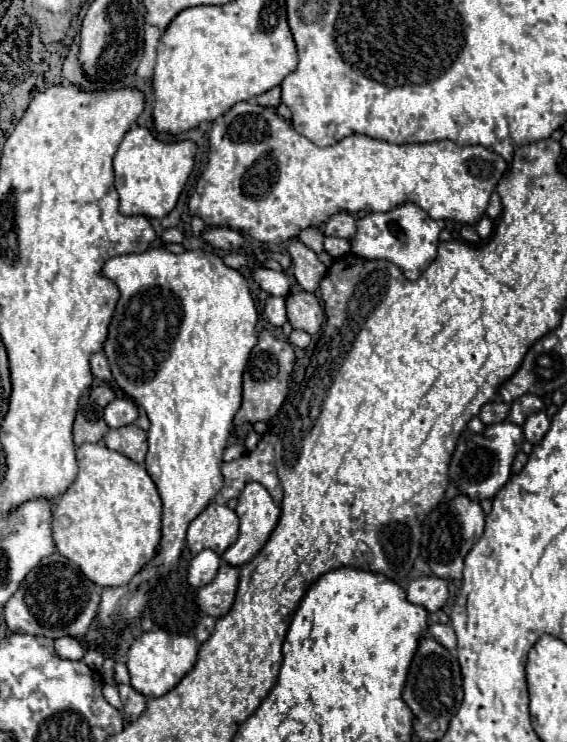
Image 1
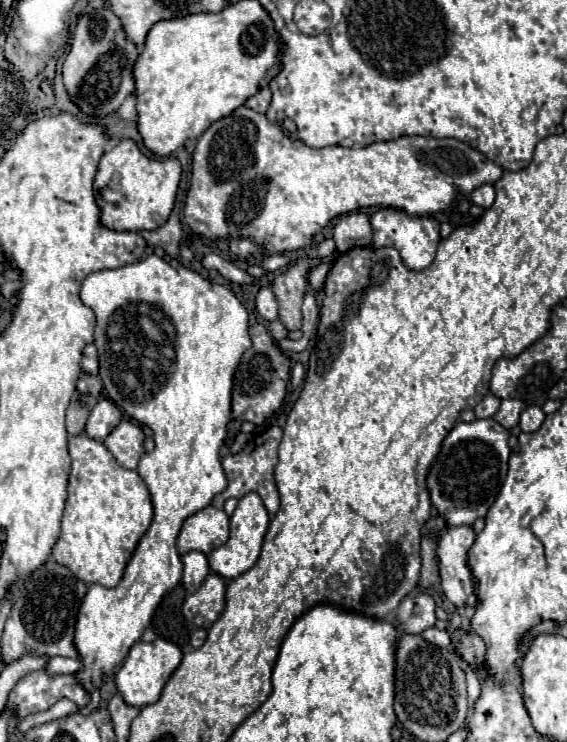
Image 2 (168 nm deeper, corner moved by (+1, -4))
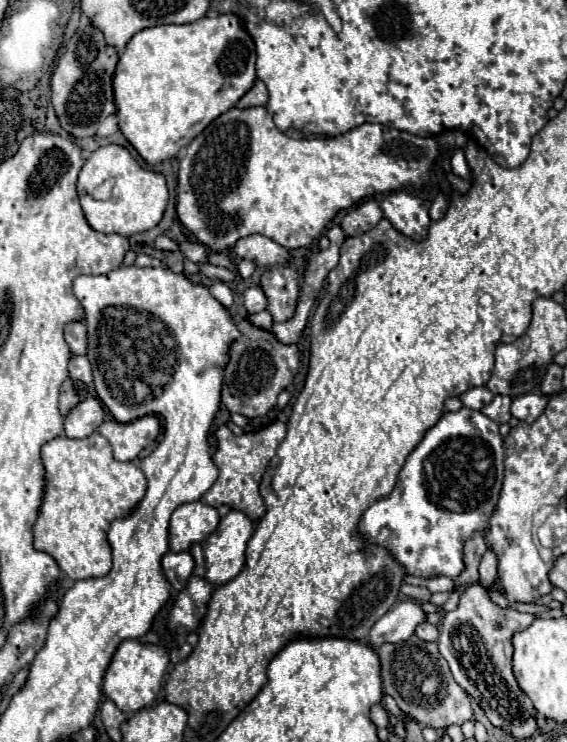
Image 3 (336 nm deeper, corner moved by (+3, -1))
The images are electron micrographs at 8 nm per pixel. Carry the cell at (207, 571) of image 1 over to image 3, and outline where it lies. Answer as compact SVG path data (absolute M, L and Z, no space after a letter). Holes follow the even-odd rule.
M168 551L162 557L162 571L164 571L166 581L170 581L172 589L180 591L186 587L186 581L194 571L194 559L188 551L184 551L184 553Z

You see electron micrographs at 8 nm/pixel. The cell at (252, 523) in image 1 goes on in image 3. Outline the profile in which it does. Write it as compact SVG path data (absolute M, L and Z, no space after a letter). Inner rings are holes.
M230 511L226 517L220 519L218 529L204 543L200 541L198 545L190 547L188 553L194 557L194 563L196 563L194 575L202 575L202 579L208 579L212 585L222 585L234 579L244 567L244 551L246 551L246 543L250 541L252 533L254 533L252 521L242 511ZM198 555L202 555L202 561L204 561L202 573L198 573Z

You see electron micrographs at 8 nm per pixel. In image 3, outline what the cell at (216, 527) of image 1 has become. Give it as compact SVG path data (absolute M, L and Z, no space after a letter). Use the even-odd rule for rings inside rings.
M200 501L180 505L172 513L170 527L168 527L170 551L174 553L188 551L194 543L200 543L210 533L214 533L218 523L220 523L218 511L210 505L204 505Z

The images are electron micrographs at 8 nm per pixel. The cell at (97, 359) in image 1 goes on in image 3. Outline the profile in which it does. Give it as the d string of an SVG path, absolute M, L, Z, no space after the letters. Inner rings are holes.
M70 321L64 329L64 337L74 355L86 353L86 325L82 321Z

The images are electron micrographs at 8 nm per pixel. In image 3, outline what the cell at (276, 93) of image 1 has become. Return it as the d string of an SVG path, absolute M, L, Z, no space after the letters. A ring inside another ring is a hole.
M254 81L252 89L236 103L238 107L256 107L256 105L266 105L268 103L268 93L266 93L266 85L262 85L262 81Z

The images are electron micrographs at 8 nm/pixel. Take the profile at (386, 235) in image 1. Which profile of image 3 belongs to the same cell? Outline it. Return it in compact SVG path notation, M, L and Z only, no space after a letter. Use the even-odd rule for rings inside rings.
M394 191L380 203L384 217L406 237L422 241L430 227L430 201L410 191Z

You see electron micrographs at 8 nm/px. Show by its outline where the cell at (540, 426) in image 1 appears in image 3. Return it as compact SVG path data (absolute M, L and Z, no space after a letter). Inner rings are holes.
M526 393L526 395L520 395L512 401L512 415L520 421L526 421L526 423L532 423L536 421L544 409L546 409L546 403L548 403L548 397L546 395L536 395L536 393Z

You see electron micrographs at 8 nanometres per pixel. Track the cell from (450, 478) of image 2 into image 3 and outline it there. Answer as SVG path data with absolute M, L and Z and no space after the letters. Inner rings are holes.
M462 407L460 411L446 411L438 423L424 435L418 447L408 455L402 471L398 473L396 487L388 497L374 501L360 517L358 535L368 543L378 543L404 567L406 573L416 577L458 577L464 569L462 547L474 531L486 533L488 519L494 513L504 479L504 447L498 425L484 413Z

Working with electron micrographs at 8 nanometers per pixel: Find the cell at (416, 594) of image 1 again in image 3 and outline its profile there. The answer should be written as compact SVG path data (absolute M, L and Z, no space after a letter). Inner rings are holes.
M398 601L382 619L374 623L368 635L368 645L378 647L382 643L406 641L414 635L418 623L424 621L424 611L414 601Z

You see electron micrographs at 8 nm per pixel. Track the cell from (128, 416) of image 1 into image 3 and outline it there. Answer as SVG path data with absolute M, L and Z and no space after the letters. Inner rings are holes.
M88 397L84 401L80 401L74 409L70 409L70 413L64 419L64 435L66 437L88 437L94 431L98 431L98 427L104 423L106 419L106 411L102 407L102 403L96 397Z

